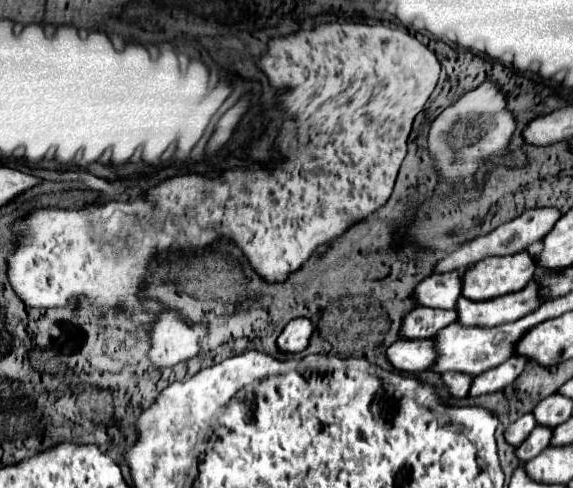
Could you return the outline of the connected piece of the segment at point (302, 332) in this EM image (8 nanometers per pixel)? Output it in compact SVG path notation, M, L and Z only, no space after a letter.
M295 318L291 320L285 330L281 332L281 336L277 338L277 346L281 352L289 352L289 354L295 354L295 352L303 352L309 344L309 336L313 334L311 332L313 326L307 318Z

